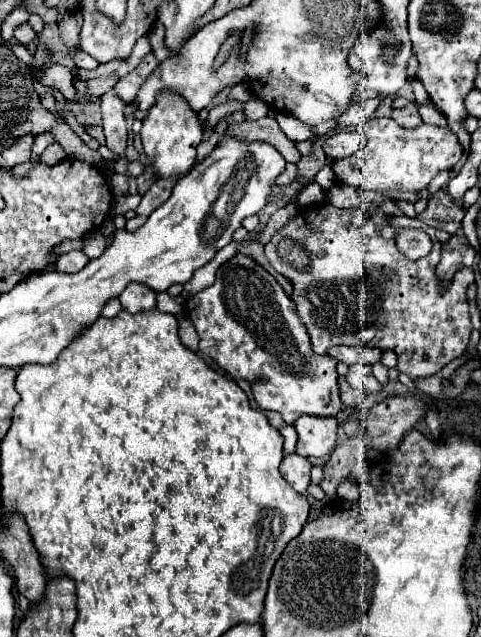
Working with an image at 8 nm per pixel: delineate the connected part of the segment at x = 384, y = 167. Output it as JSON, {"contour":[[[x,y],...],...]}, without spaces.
{"contour":[[[375,117],[367,121],[363,133],[367,135],[367,147],[351,157],[337,159],[333,163],[333,171],[339,183],[369,191],[421,191],[439,171],[453,169],[465,153],[449,127],[429,123],[405,129],[391,117]]]}

